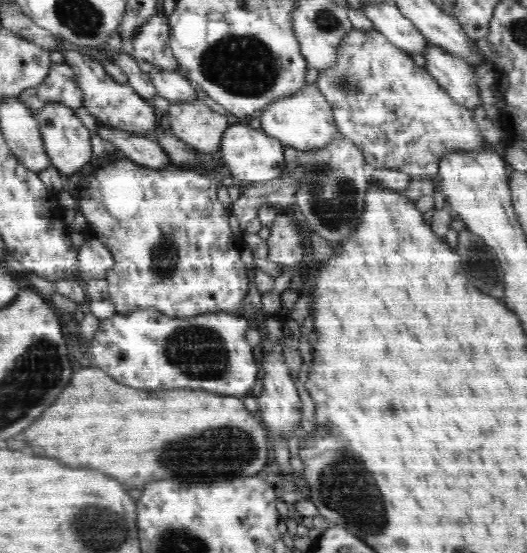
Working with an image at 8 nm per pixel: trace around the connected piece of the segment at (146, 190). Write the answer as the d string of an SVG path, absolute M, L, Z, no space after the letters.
M124 158L116 163L102 164L99 168L90 171L82 183L85 188L78 194L79 211L87 219L87 226L83 232L86 239L95 238L106 246L114 258L114 265L107 271L106 281L109 285L109 299L115 306L118 314L129 314L138 310L156 310L171 318L192 318L200 314L228 313L238 315L242 307L242 299L248 295L248 280L246 268L240 259L243 243L236 237L230 228L230 215L216 197L216 189L220 186L217 179L197 169L182 168L176 165L166 165L164 169L149 169L136 164L130 158Z

